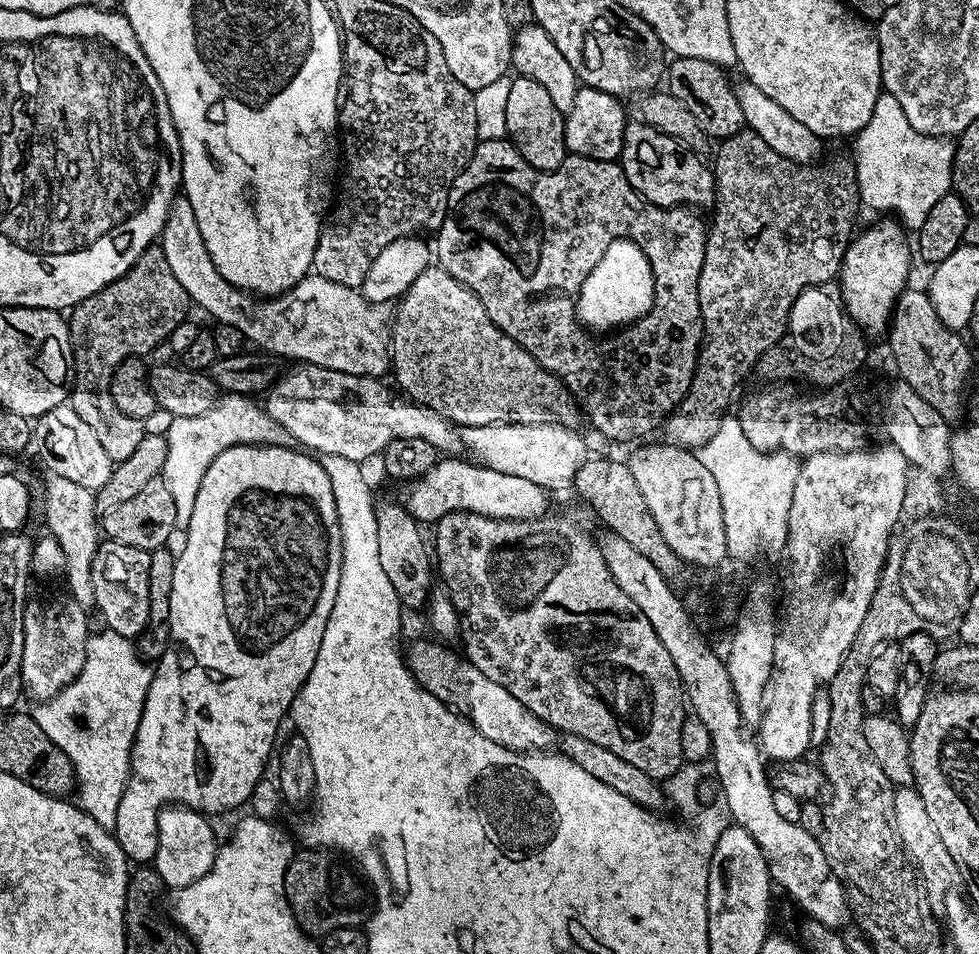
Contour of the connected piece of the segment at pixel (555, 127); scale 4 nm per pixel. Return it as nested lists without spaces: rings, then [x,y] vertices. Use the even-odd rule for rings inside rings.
[[[517,75],[512,80],[510,94],[506,101],[506,130],[507,139],[534,166],[540,171],[554,171],[560,167],[564,157],[560,148],[564,145],[564,117],[565,113],[554,106],[550,94],[532,76]]]

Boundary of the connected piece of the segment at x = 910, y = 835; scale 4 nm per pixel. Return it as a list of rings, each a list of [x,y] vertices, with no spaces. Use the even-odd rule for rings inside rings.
[[[900,786],[896,788],[892,818],[901,844],[904,845],[922,877],[931,907],[936,910],[943,909],[946,897],[955,889],[952,887],[960,880],[962,868],[950,854],[950,850],[946,850],[942,838],[938,838],[938,830],[926,810],[926,802],[922,802],[920,792],[916,787]]]

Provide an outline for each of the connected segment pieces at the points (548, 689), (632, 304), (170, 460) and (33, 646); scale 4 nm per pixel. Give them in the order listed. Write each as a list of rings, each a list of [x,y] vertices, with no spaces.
[[[451,512],[442,519],[435,521],[436,548],[434,544],[434,564],[438,576],[444,579],[443,591],[452,599],[456,613],[460,615],[459,639],[464,639],[463,655],[470,663],[478,666],[486,678],[498,682],[498,686],[506,686],[526,710],[530,710],[538,718],[542,718],[562,734],[587,738],[598,746],[606,746],[610,754],[618,754],[630,762],[630,766],[638,766],[642,774],[650,774],[658,782],[667,781],[672,775],[683,768],[686,761],[682,754],[682,726],[686,719],[686,693],[684,683],[680,681],[678,666],[674,666],[674,658],[670,658],[666,646],[654,634],[654,626],[646,619],[646,614],[631,598],[614,582],[614,574],[606,564],[598,540],[595,540],[572,516],[552,516],[545,514],[537,520],[492,520],[488,516],[479,516],[473,512]]]
[[[616,240],[602,255],[602,262],[594,266],[589,276],[582,282],[580,295],[576,299],[576,314],[585,329],[596,334],[604,334],[607,328],[619,329],[621,326],[629,326],[644,318],[653,311],[656,298],[656,278],[654,275],[654,264],[644,253],[645,249],[632,240]]]
[[[229,392],[221,395],[216,404],[206,414],[198,414],[194,418],[173,416],[170,422],[168,449],[166,450],[166,466],[162,473],[164,485],[170,490],[170,498],[174,498],[174,510],[177,517],[187,518],[194,510],[194,498],[200,489],[202,478],[222,450],[233,448],[239,444],[283,444],[289,443],[290,437],[286,429],[278,426],[274,418],[270,418],[268,409],[256,404],[251,395]]]
[[[63,594],[57,600],[32,600],[24,605],[24,641],[22,642],[23,691],[39,702],[54,698],[82,670],[86,662],[86,646],[90,629],[89,613],[71,595]]]

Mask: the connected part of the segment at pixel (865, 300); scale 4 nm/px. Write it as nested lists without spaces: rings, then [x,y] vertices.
[[[895,219],[881,220],[884,221],[853,237],[844,252],[838,273],[844,306],[852,320],[869,335],[883,335],[888,330],[896,303],[907,289],[910,274],[912,248],[909,240],[906,240],[905,229]]]

